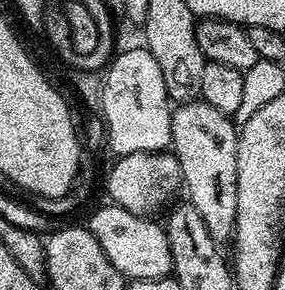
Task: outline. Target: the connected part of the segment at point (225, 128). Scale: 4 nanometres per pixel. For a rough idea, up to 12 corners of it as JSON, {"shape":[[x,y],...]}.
{"shape":[[179,103],[170,141],[188,201],[222,245],[236,225],[239,128]]}

